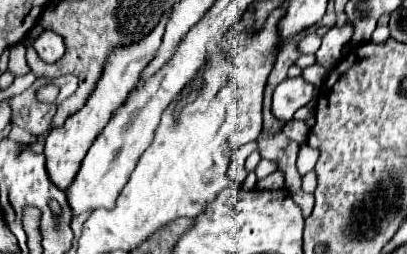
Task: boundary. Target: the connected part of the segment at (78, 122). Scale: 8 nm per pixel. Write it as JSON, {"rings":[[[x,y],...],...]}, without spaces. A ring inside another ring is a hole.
{"rings":[[[162,17],[162,23],[158,23],[158,27],[146,37],[142,39],[142,43],[134,43],[134,47],[120,47],[118,51],[110,53],[106,71],[102,75],[102,79],[98,81],[98,87],[94,89],[94,95],[90,95],[88,105],[84,105],[78,113],[70,115],[62,127],[56,127],[48,133],[46,137],[46,149],[44,149],[44,157],[46,157],[46,171],[50,181],[60,189],[66,191],[66,187],[70,187],[74,175],[78,173],[80,161],[84,159],[88,147],[92,145],[92,141],[96,139],[96,135],[104,129],[104,125],[110,121],[112,113],[118,109],[118,105],[122,105],[130,93],[130,89],[136,85],[138,75],[142,73],[142,69],[148,65],[148,61],[156,55],[160,41],[162,41],[162,33],[164,33],[164,25],[166,25],[168,17]]]}

